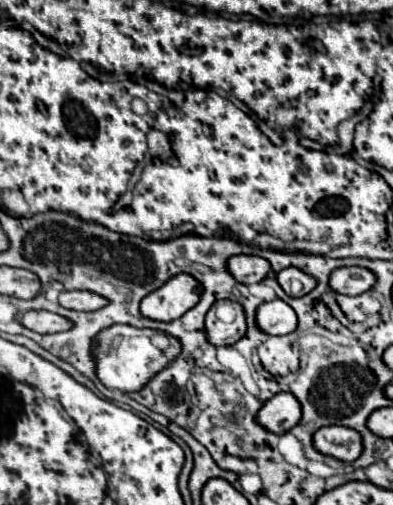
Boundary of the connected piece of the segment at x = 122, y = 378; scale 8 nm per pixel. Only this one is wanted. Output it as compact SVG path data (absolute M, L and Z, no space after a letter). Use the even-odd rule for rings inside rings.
M111 325L99 331L91 345L91 357L95 361L95 373L99 381L109 389L119 389L125 393L141 389L145 381L153 377L153 373L159 373L179 353L181 345L175 337L165 337L153 329L137 329L131 325ZM159 337L163 337L163 341L167 339L167 343L159 343Z

